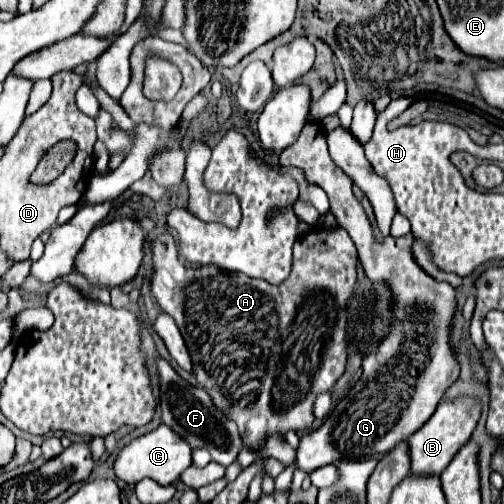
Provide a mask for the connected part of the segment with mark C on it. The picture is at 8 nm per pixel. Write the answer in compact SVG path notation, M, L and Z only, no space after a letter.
M160 424L156 430L132 440L122 448L114 462L114 472L122 482L136 484L142 478L152 478L158 484L172 484L180 478L180 474L192 466L192 448L186 440L182 440L176 432L172 432L166 424Z

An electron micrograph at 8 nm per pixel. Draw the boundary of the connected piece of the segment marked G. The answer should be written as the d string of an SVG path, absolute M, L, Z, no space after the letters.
M306 124L298 140L280 154L280 166L294 166L304 172L308 184L320 186L330 198L330 210L358 248L358 260L372 284L384 282L392 294L390 330L374 352L362 360L362 376L342 398L318 430L302 434L296 450L298 468L312 472L338 460L354 460L370 454L386 454L400 440L410 438L434 414L444 392L458 380L460 364L450 344L450 324L456 314L456 290L446 282L430 278L412 258L412 234L404 238L384 238L378 242L372 226L352 194L352 180L332 164L324 130Z

